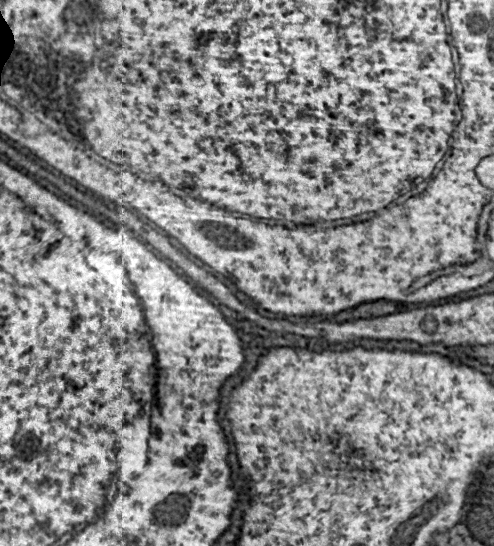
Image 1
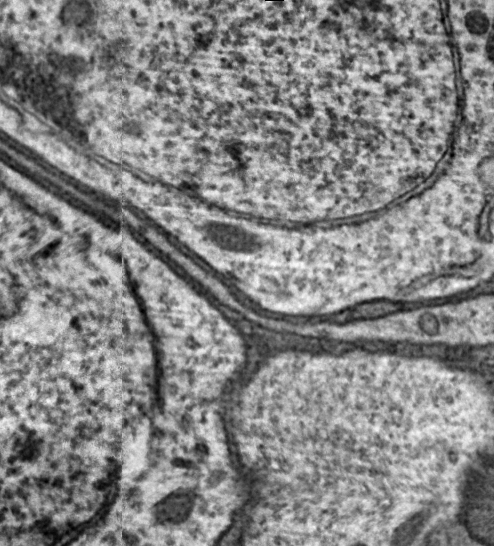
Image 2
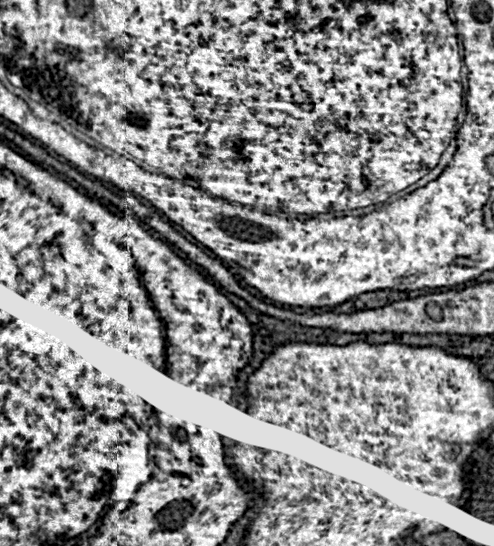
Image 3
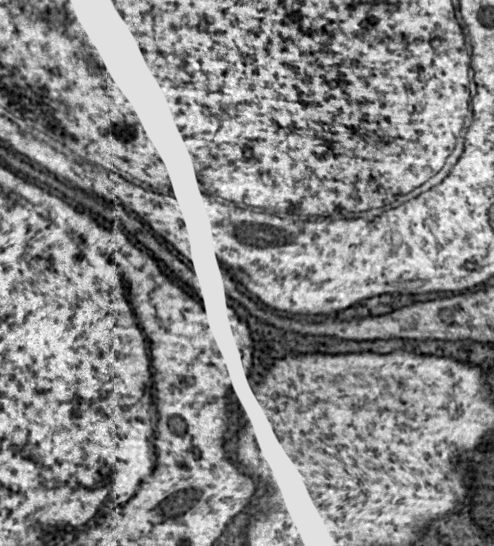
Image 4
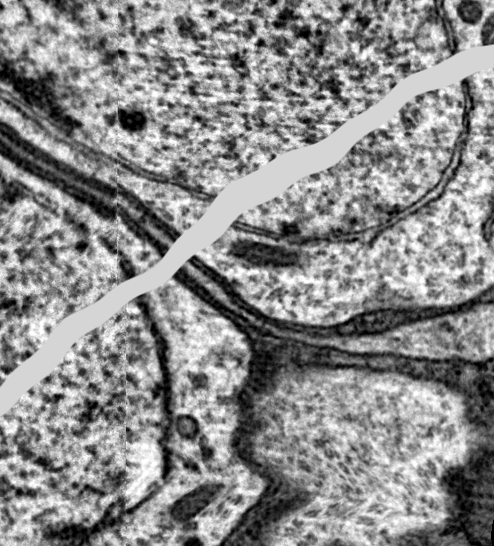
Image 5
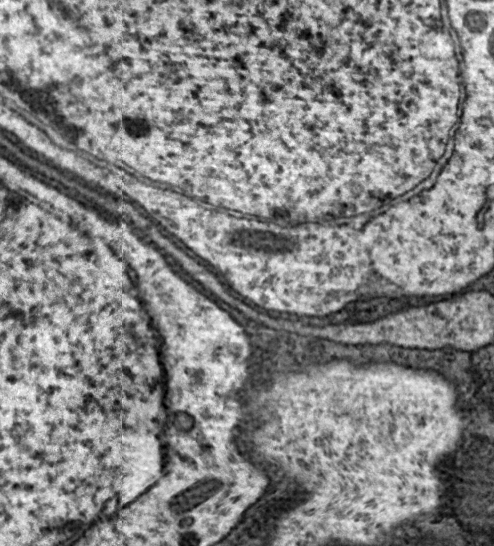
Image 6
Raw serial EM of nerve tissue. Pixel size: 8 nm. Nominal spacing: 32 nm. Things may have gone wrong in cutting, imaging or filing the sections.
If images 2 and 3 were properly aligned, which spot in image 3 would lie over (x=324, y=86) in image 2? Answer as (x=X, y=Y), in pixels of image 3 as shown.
(x=326, y=82)

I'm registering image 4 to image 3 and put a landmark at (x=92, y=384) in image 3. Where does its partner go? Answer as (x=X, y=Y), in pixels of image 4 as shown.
(x=90, y=377)

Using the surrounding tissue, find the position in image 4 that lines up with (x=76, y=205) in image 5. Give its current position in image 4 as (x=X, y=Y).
(x=75, y=215)

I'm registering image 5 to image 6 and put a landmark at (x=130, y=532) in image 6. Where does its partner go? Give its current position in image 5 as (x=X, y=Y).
(x=134, y=538)

